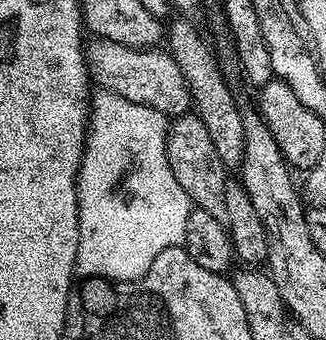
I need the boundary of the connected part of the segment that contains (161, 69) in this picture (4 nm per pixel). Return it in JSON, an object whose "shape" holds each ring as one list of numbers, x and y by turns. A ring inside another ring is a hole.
{"shape":[[97,39,94,44,88,48,87,58,92,82,100,90,135,101,135,105,147,105,167,117,181,117,190,110,189,85,168,50,134,49,106,39]]}

